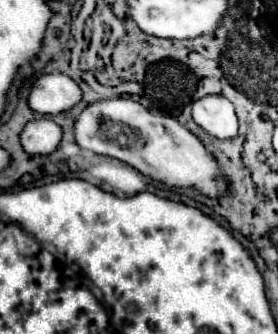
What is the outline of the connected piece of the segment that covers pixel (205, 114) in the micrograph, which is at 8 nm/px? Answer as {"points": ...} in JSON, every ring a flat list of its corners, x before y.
{"points":[[206,95,192,107,194,121,218,139,232,139,238,135,238,117,234,105,222,95]]}

